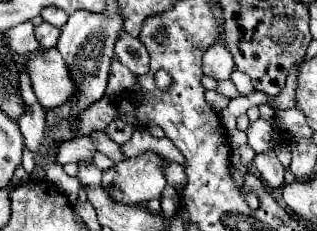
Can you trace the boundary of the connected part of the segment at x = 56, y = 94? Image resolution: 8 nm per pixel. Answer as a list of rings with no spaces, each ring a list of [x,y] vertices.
[[[58,49],[38,51],[24,63],[24,69],[44,109],[64,105],[64,101],[70,101],[74,97],[76,89],[72,89],[72,79],[68,77],[68,69]]]

